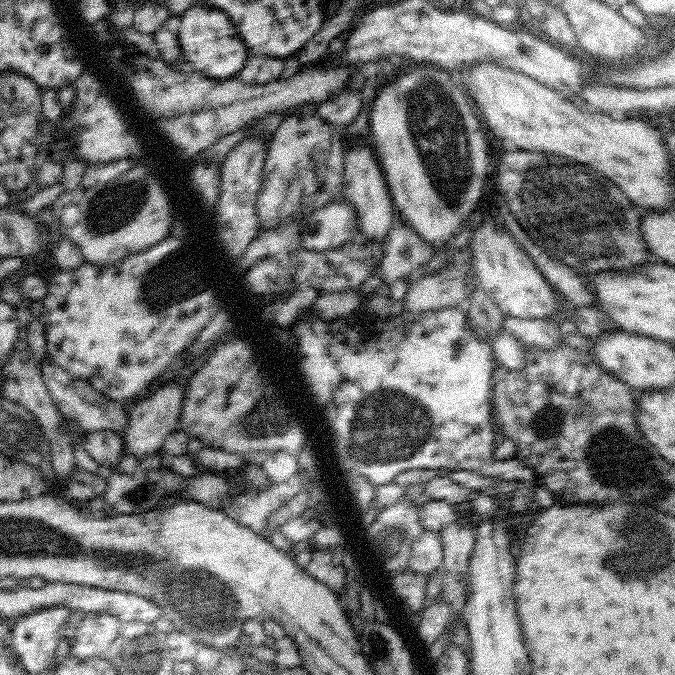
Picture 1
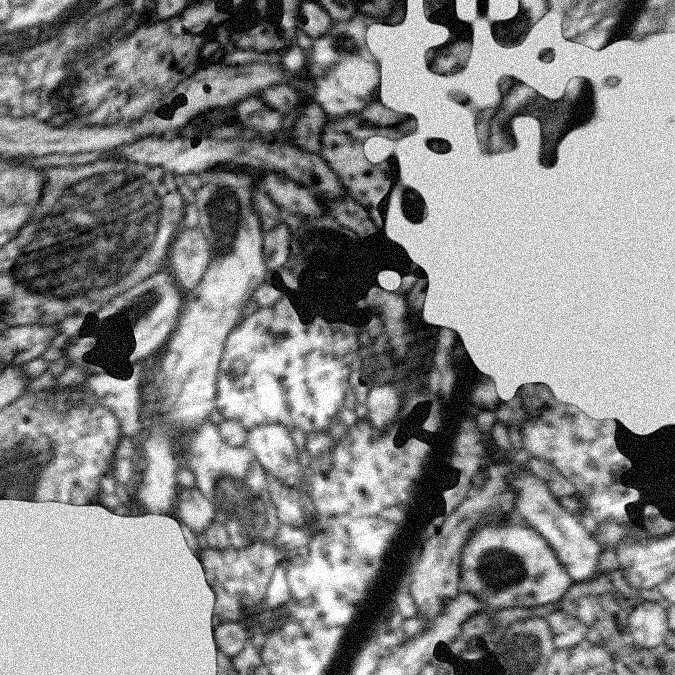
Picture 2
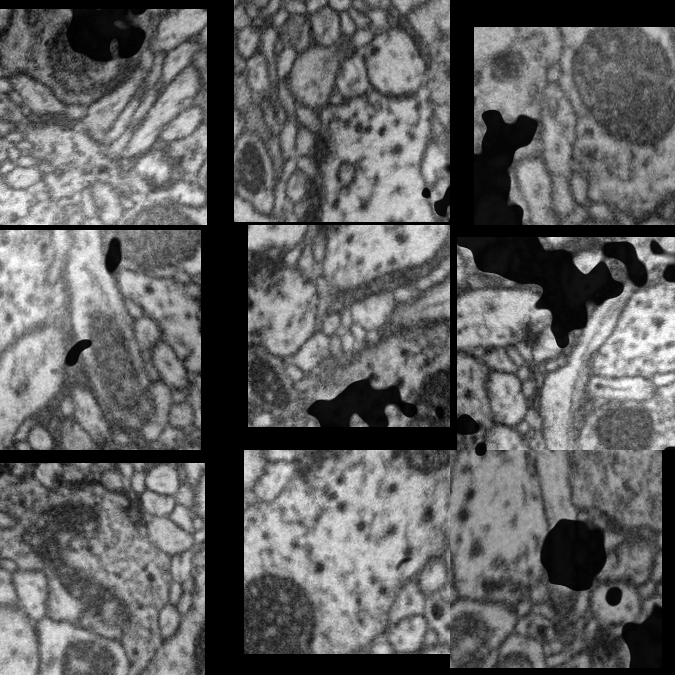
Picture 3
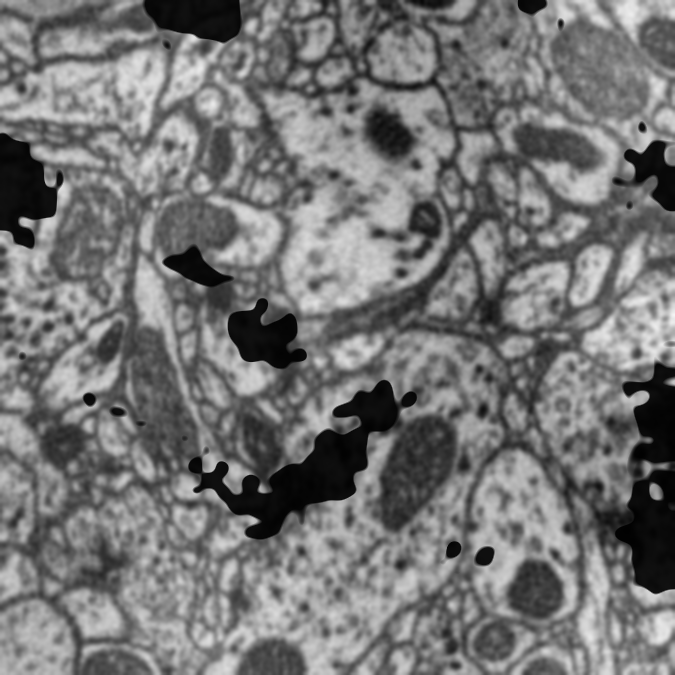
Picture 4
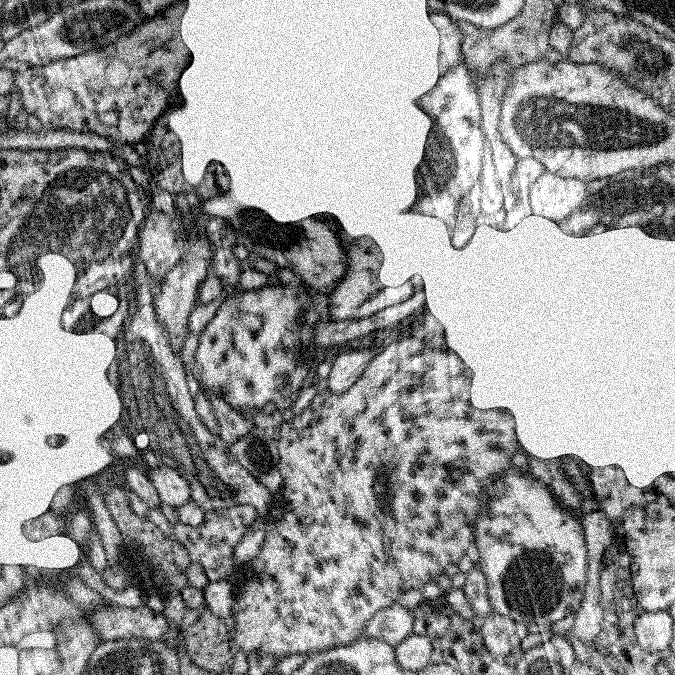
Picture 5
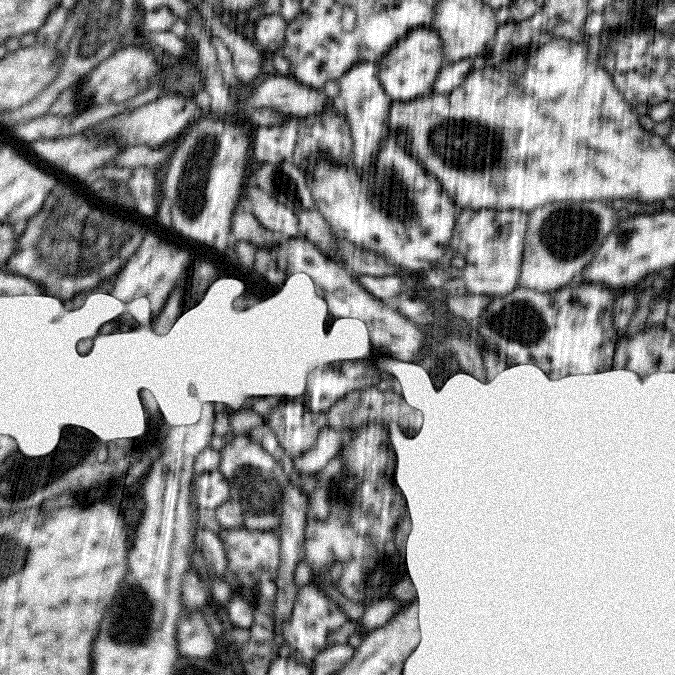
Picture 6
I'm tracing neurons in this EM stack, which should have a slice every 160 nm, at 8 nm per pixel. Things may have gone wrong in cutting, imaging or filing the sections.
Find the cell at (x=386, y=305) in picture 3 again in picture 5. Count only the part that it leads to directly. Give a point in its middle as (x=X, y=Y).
(x=347, y=370)

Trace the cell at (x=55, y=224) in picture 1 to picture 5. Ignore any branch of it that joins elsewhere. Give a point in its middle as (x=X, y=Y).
(x=559, y=199)

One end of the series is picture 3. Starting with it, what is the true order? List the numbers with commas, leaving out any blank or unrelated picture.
3, 4, 5, 2, 6, 1

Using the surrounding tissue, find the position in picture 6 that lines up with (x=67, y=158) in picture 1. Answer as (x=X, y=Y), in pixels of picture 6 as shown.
(x=620, y=176)

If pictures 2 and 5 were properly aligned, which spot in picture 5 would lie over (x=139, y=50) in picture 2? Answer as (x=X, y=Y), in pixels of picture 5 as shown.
(x=119, y=45)

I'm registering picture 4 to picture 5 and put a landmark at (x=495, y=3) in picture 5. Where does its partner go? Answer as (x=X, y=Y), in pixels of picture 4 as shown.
(x=473, y=13)

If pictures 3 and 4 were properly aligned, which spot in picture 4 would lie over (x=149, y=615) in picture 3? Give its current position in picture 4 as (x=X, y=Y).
(x=176, y=642)

